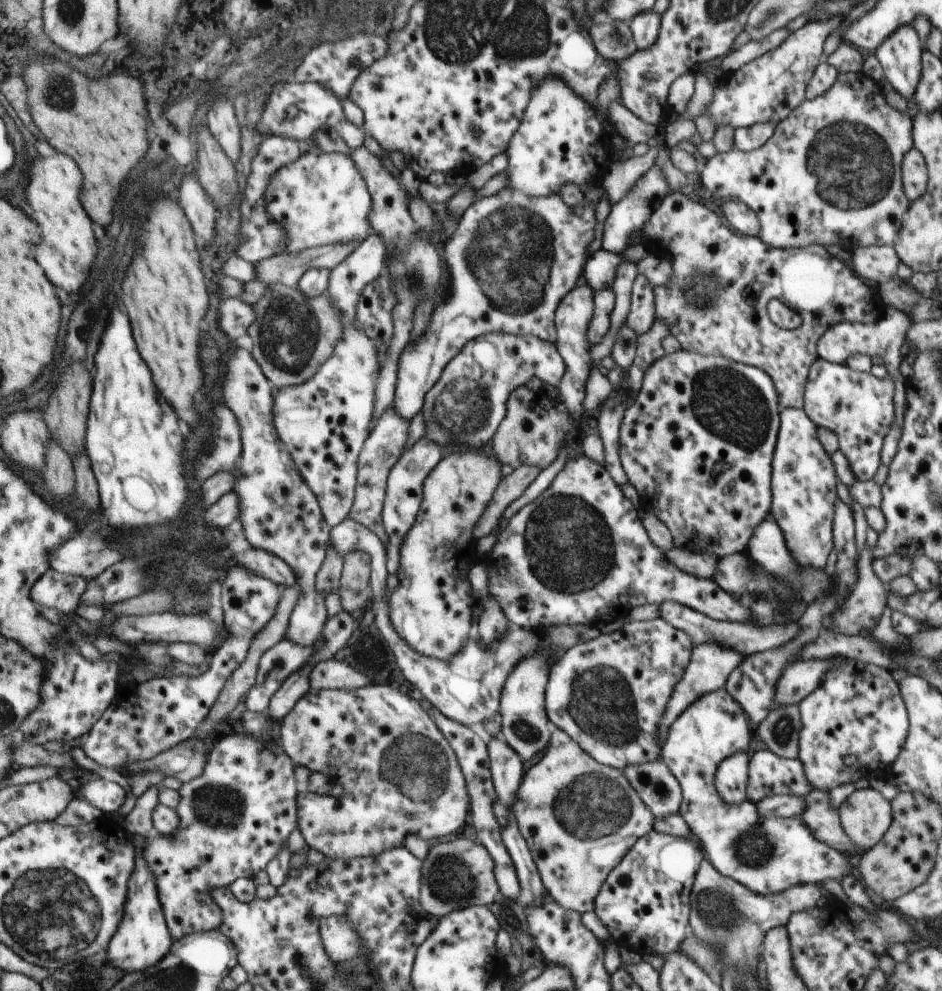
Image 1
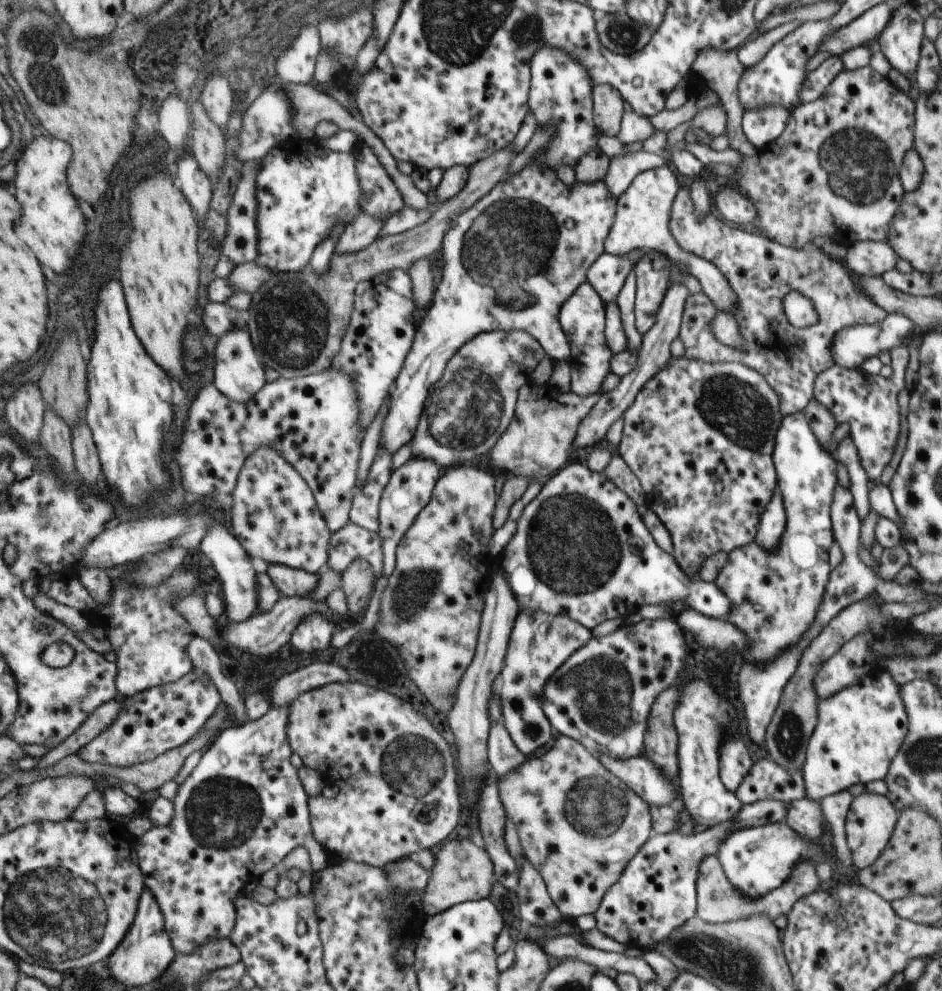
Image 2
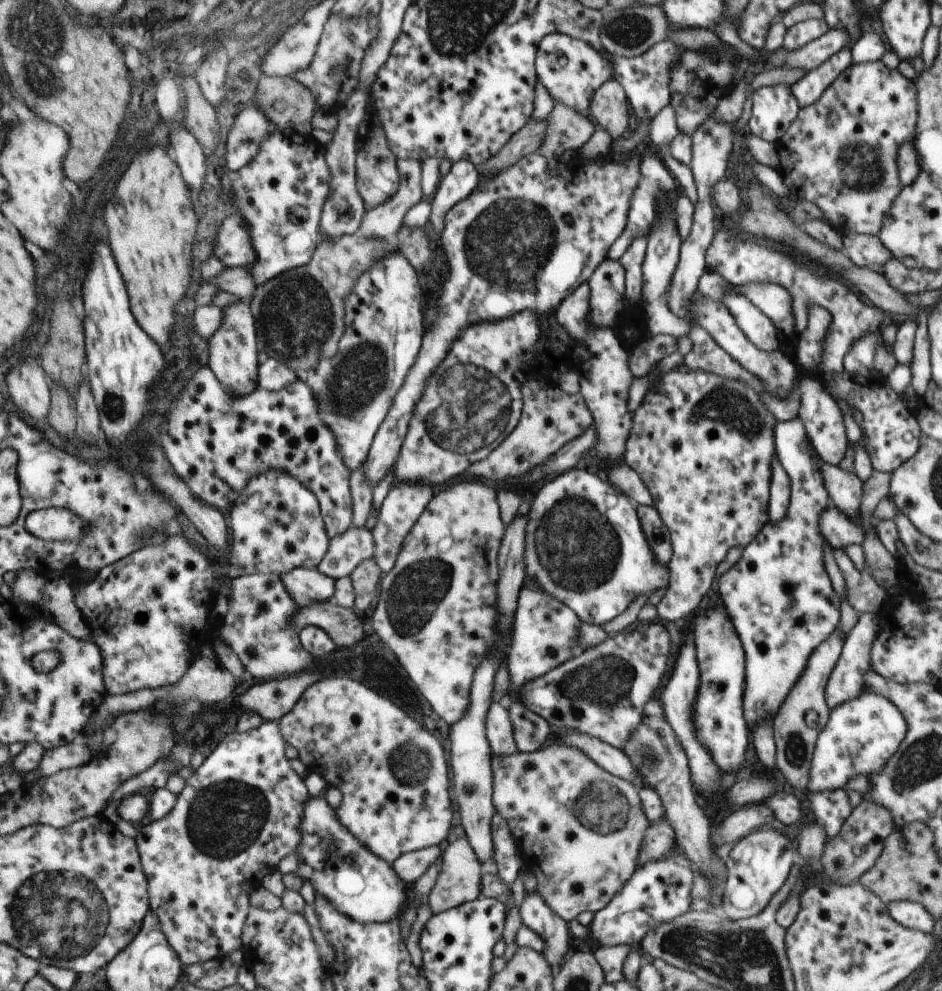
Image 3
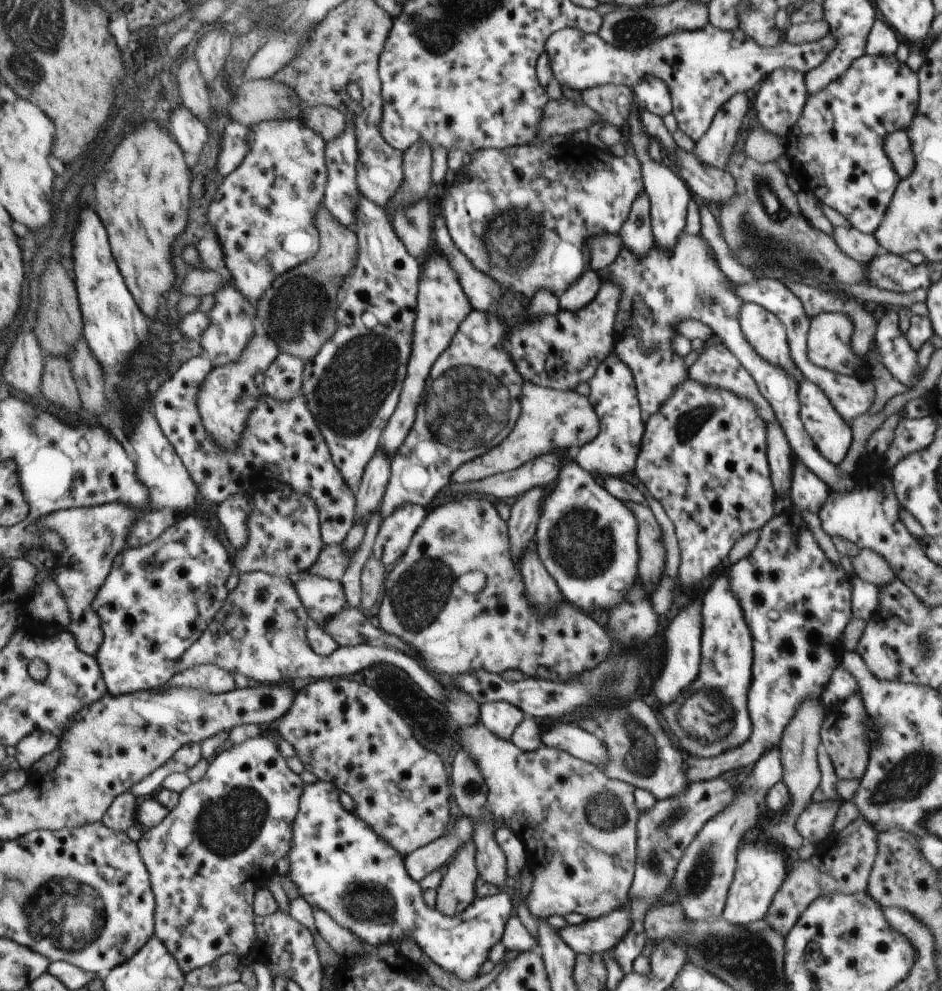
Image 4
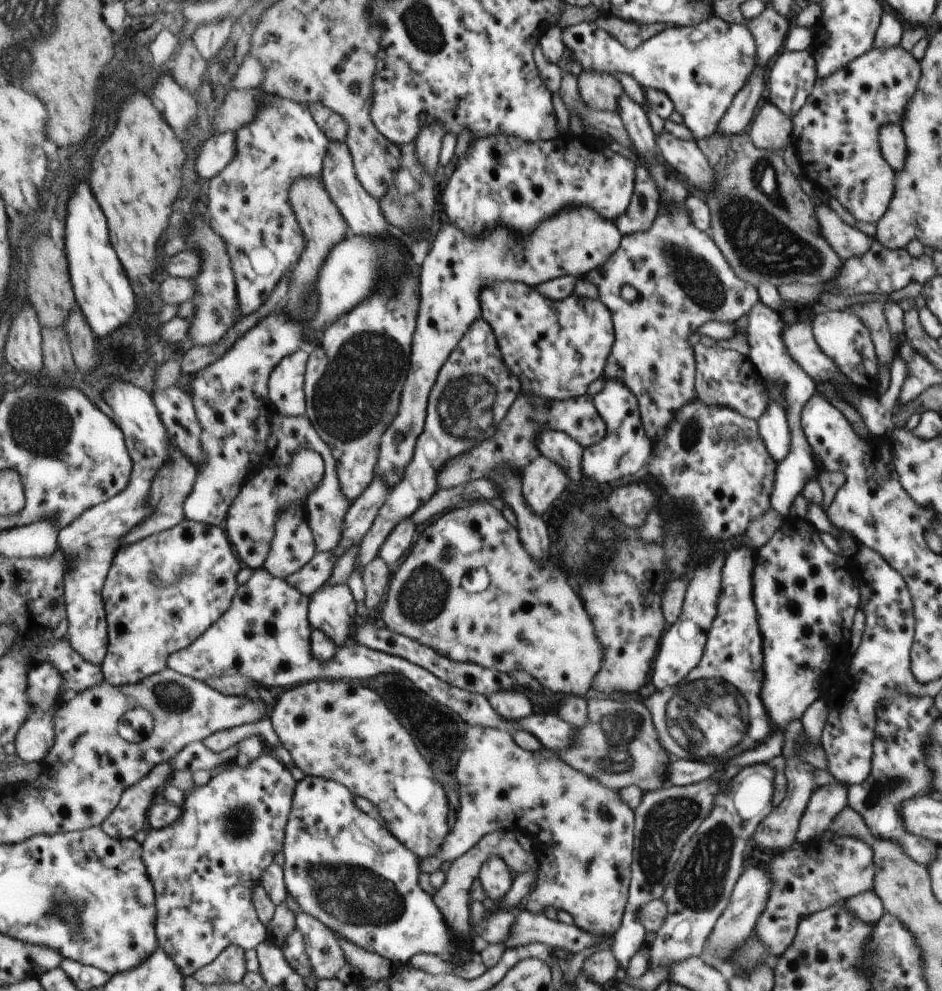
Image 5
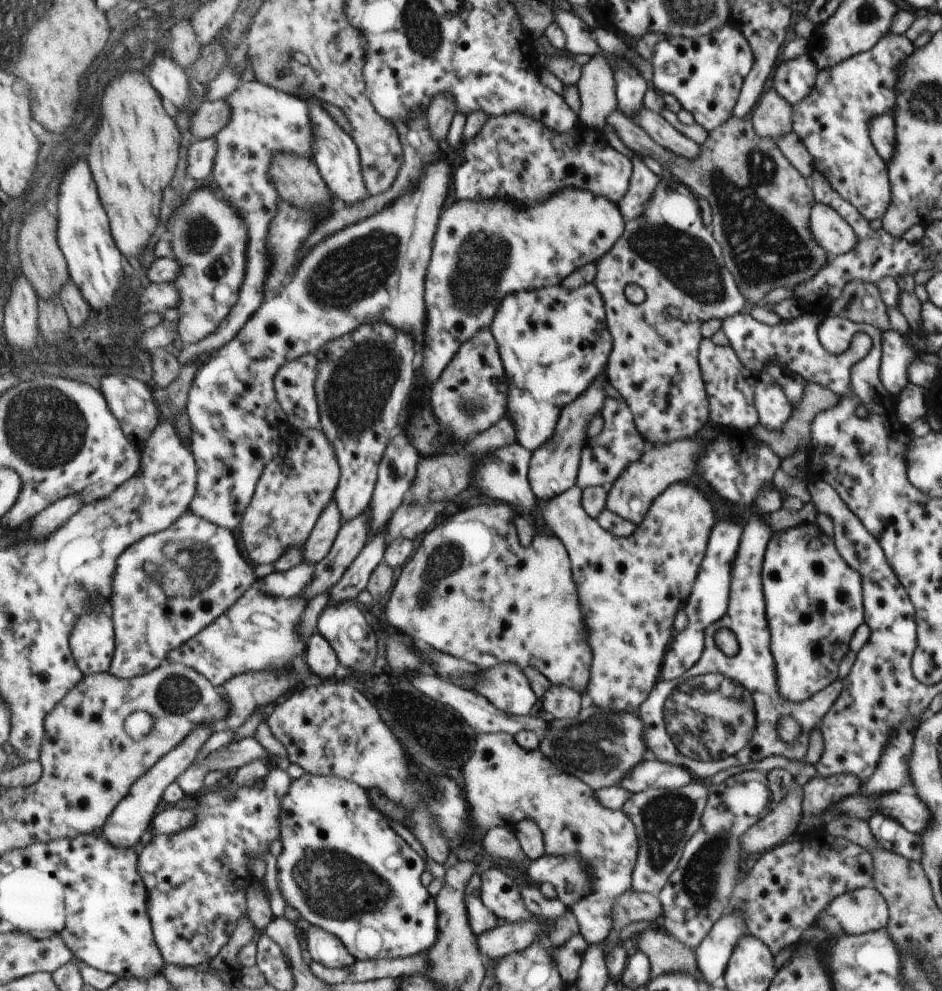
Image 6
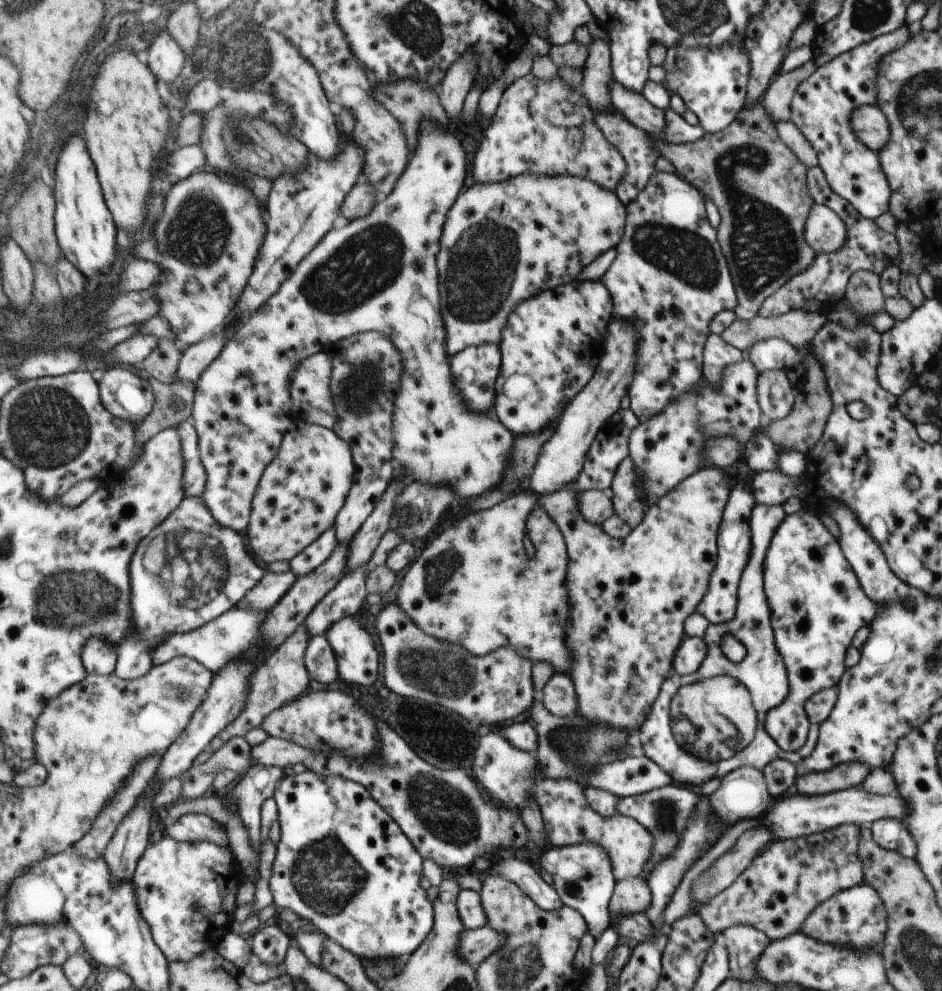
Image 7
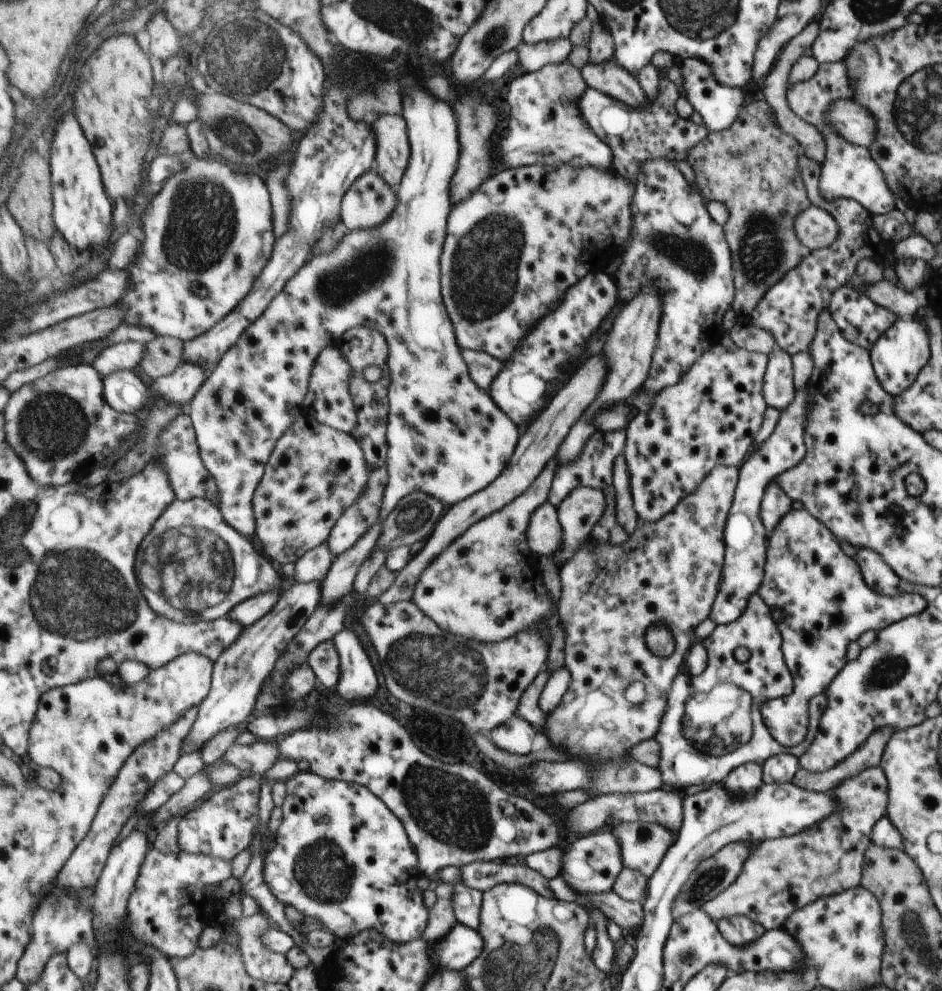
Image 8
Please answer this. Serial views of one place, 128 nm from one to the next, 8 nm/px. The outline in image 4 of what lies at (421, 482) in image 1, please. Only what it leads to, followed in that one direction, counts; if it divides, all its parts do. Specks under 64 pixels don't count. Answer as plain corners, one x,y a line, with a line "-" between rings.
406,503
399,505
390,517
384,517
373,545
372,556
386,566
394,566
405,554
428,511
422,506

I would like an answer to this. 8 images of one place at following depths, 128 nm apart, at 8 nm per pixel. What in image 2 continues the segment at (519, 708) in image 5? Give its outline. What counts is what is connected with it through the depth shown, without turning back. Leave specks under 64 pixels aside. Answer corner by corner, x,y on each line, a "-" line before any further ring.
492,722
487,740
488,762
498,776
506,776
506,772
520,766
526,757
506,730
503,722

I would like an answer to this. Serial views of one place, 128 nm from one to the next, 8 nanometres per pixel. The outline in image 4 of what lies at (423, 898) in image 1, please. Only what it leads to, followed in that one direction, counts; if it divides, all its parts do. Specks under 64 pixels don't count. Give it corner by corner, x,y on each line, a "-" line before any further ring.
467,841
448,864
446,874
438,886
435,910
444,915
458,915
472,905
476,898
474,882
478,880
476,846

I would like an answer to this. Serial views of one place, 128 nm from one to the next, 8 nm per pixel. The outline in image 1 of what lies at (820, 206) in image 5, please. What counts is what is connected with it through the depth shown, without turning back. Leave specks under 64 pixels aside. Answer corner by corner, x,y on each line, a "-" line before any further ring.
868,245
852,251
850,266
868,284
879,285
892,279
900,259
893,245

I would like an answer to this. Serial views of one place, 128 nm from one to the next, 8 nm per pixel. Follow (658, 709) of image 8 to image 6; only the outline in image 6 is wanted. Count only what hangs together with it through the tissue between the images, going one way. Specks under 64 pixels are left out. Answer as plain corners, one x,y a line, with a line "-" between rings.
675,483
660,494
650,506
643,522
634,526
630,537
619,538
610,534
585,512
582,496
584,490
575,485
573,489
538,506
546,525
566,548
572,560
573,579
580,592
584,608
587,643
593,653
589,685
581,695
589,695
598,708
637,714
649,700
656,678
662,669
664,652
672,640
672,620
676,612
688,603
696,584
697,573
708,549
708,534
714,524
710,502
690,484

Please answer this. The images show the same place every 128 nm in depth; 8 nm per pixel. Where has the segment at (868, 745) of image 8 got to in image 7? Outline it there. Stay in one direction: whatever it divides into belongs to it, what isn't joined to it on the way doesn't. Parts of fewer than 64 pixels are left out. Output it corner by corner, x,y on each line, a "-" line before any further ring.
843,763
822,773
810,773
797,778
798,794
812,797
831,794
853,787
860,787
871,772
861,763

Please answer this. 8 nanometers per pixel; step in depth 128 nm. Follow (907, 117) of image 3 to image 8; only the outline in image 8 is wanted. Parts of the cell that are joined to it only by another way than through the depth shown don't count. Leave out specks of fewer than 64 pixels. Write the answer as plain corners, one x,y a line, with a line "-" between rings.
836,61
833,63
822,63
812,78
804,80
804,82
798,82
798,84
794,84
794,86
788,85
786,96
792,112
795,112
798,118
810,122
814,128
818,128
820,132
822,132
824,142
826,142
826,158
821,164
821,176
818,184
820,194
822,194
826,200
854,198
854,200
858,200
872,216
892,213
893,210
896,209
895,196
885,181
885,175
882,174
881,167
878,166
877,162
874,162
872,152
869,148
854,146
854,143
846,142
846,139
842,138
842,135
838,134
837,130
830,128
825,121
825,114
829,112
830,105
832,105
833,102
840,101
841,99
852,99
855,93
853,81
849,75
849,67
846,66
844,61

